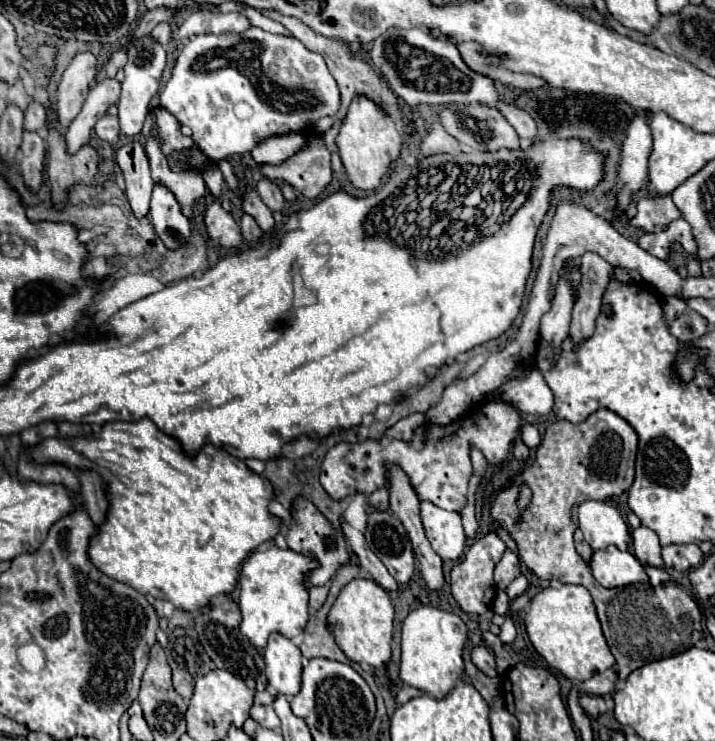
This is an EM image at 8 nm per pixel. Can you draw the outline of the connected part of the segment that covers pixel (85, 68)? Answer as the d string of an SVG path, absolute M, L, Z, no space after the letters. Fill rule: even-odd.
M90 52L78 54L66 68L58 84L58 96L56 96L58 130L66 130L70 122L78 116L94 76L96 76L96 58Z

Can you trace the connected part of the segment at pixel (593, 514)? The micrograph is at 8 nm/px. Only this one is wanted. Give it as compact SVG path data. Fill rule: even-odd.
M586 500L578 506L578 526L586 538L586 542L594 548L606 548L614 544L618 550L626 550L630 542L630 532L620 516L620 512L596 500Z

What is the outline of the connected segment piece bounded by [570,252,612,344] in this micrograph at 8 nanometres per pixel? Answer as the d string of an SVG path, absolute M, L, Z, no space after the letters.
M586 252L580 256L580 286L578 286L578 300L572 310L572 324L570 324L570 338L578 344L580 340L594 334L594 322L600 314L602 294L610 282L612 266L596 252Z

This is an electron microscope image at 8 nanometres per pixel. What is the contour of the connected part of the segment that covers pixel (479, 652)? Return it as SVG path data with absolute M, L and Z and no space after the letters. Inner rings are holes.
M484 644L474 646L472 652L470 652L470 658L472 658L472 662L474 662L474 664L484 672L484 674L488 674L488 676L496 676L494 654L490 652L488 646L484 646Z

